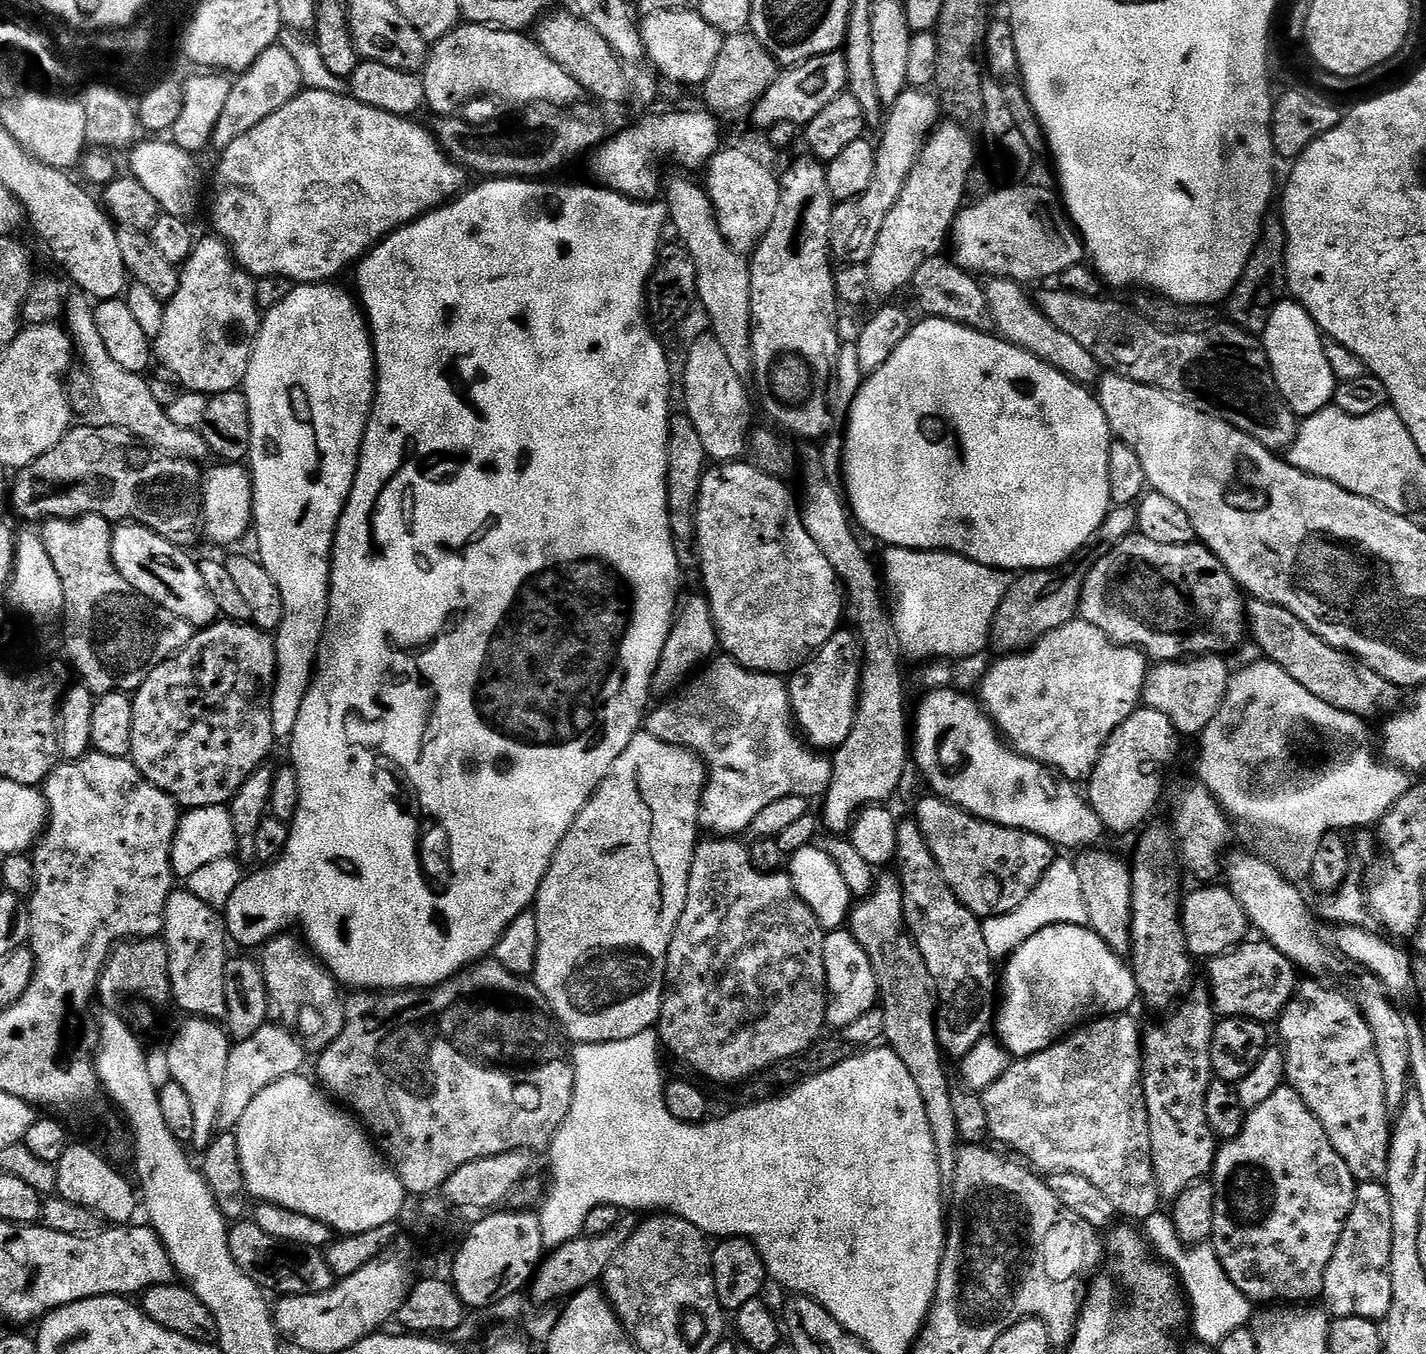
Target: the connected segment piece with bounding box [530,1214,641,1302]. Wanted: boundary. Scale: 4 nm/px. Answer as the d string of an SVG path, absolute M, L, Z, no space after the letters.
M636 1214L621 1215L620 1221L614 1226L614 1230L606 1230L606 1234L597 1236L585 1236L583 1234L575 1240L566 1242L562 1246L551 1249L540 1261L540 1267L536 1275L530 1281L532 1288L531 1299L536 1302L556 1302L561 1298L572 1296L584 1288L591 1288L597 1282L603 1281L604 1271L612 1265L612 1260L620 1253L620 1247L634 1234L634 1230L640 1225L641 1217Z

